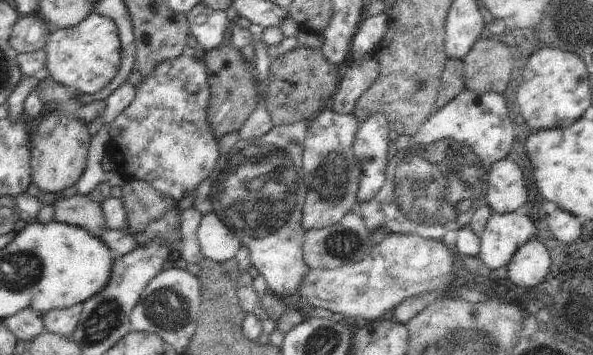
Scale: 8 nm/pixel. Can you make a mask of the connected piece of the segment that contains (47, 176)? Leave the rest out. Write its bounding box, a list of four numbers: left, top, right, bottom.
[29,116,91,193]

